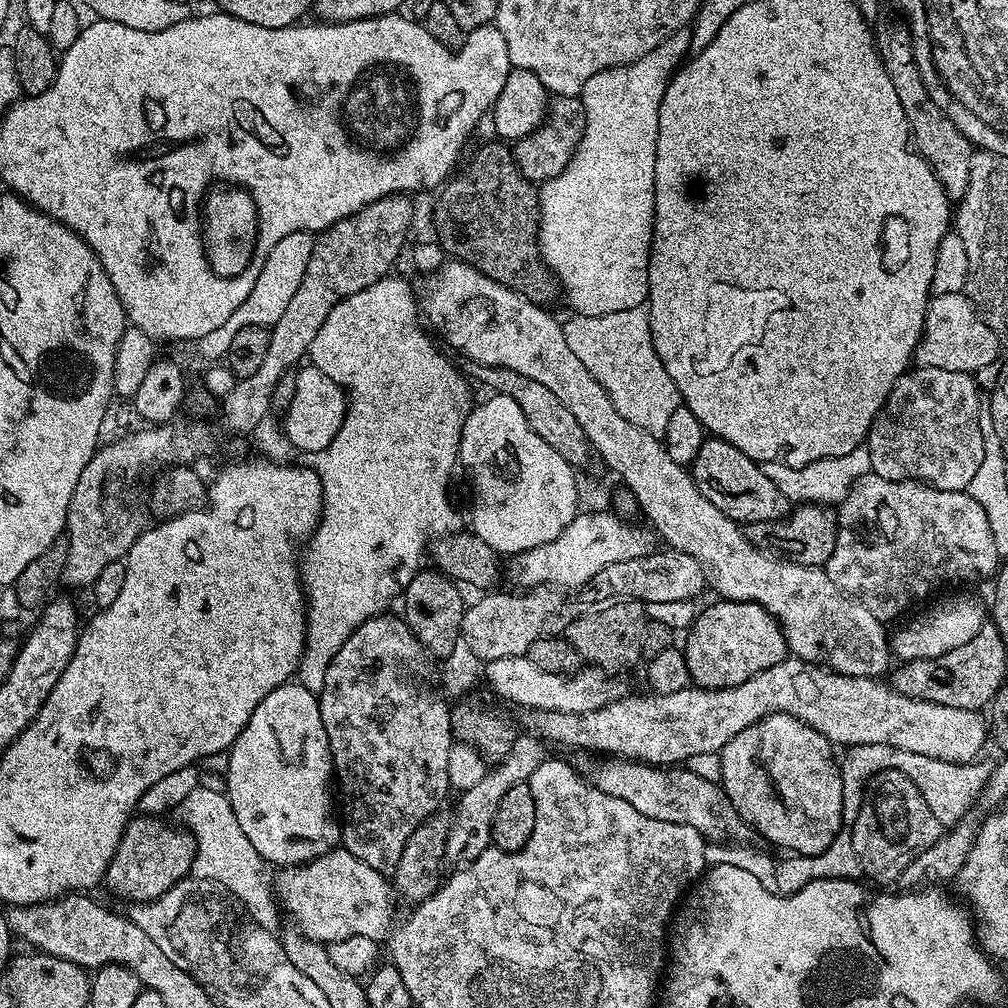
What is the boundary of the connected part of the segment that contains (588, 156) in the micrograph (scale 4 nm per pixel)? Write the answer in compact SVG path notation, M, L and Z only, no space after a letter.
M681 30L673 34L669 40L662 41L654 50L642 58L629 64L620 64L617 68L607 68L590 82L586 82L582 99L586 106L586 134L582 134L582 142L578 150L570 158L566 170L554 178L539 185L540 194L540 255L544 257L544 265L549 273L564 287L564 296L568 299L571 311L578 316L601 316L602 314L618 314L618 310L639 308L648 298L648 259L652 249L652 211L654 210L654 158L656 157L656 143L658 142L658 114L662 106L662 98L668 89L668 81L676 75L685 59L684 51L690 48L690 36Z

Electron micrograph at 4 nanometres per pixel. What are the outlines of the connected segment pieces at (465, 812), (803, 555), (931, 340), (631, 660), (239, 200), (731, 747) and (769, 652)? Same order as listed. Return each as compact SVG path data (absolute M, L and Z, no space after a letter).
M535 734L517 735L510 754L504 760L499 761L495 766L489 767L486 778L476 783L470 790L459 793L460 801L456 804L456 812L451 813L452 825L446 838L446 850L444 859L449 865L461 863L460 855L465 856L465 861L471 862L478 858L492 844L492 827L494 826L494 813L498 810L502 797L510 786L515 784L527 784L530 774L542 766L546 759L544 752L545 741Z
M804 502L793 507L789 515L782 520L754 522L747 525L746 535L750 543L763 552L771 552L795 564L818 568L824 566L832 554L838 538L840 522L835 507Z
M964 292L932 296L928 301L928 313L924 319L924 332L916 348L915 363L922 368L941 368L980 374L996 360L1002 351L999 338L986 326L986 322L970 302L965 303Z
M638 600L615 602L612 606L597 608L595 611L582 614L582 618L574 618L570 622L566 639L574 650L578 650L581 661L593 668L600 668L609 674L628 672L640 656L645 655L644 635L649 622L646 604Z
M216 186L209 191L208 197L206 198L206 202L204 203L204 217L202 218L202 226L204 227L200 231L200 256L204 256L204 268L208 268L208 272L212 272L212 276L216 276L216 280L240 280L240 276L244 276L244 272L248 272L248 264L252 264L252 256L256 256L256 248L260 245L260 231L258 230L258 206L254 202L254 198L250 193L247 192L245 188L238 188L235 186Z
M776 712L746 726L720 749L718 764L720 760L720 770L724 774L722 787L728 799L740 811L740 815L755 831L757 828L774 843L788 848L784 850L789 853L813 856L836 841L842 831L840 823L843 822L846 811L838 756L832 751L833 743L818 730L812 729L790 713Z
M720 598L708 609L701 611L692 627L687 629L688 641L682 644L682 651L686 658L686 666L692 675L692 684L697 688L726 688L738 686L755 675L769 670L772 666L790 656L788 643L780 624L762 606L742 602L738 598Z

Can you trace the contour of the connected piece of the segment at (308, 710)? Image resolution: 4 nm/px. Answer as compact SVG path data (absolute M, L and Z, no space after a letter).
M298 682L280 684L274 690L270 690L270 694L266 694L266 698L262 698L262 702L258 702L258 710L254 710L254 714L250 714L250 722L246 722L246 726L238 734L235 742L232 743L232 747L227 753L227 758L226 795L230 806L233 807L235 817L238 818L238 824L241 826L242 832L246 834L246 838L253 844L255 850L261 855L261 858L274 866L278 864L280 864L279 866L295 866L305 863L305 861L313 855L312 843L314 843L315 840L324 840L328 843L325 845L332 846L341 839L341 825L337 823L337 821L336 824L332 821L332 792L334 796L332 751L326 738L326 726L322 726L322 714L320 713L320 701L317 693L306 690L306 686L302 686Z

